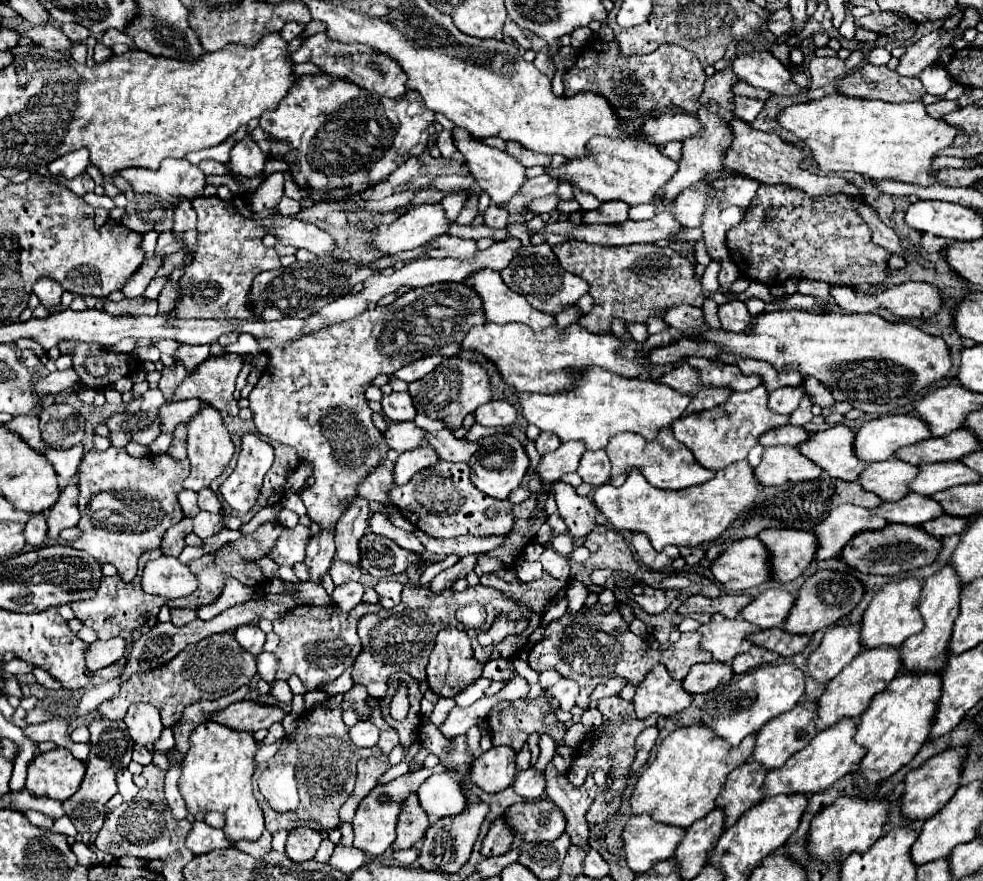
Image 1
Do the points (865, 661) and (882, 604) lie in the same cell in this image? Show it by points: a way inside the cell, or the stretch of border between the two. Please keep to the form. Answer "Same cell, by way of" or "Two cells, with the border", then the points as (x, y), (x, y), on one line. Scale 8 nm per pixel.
Two cells, with the border (863, 649), (880, 649), (882, 646), (899, 648)

